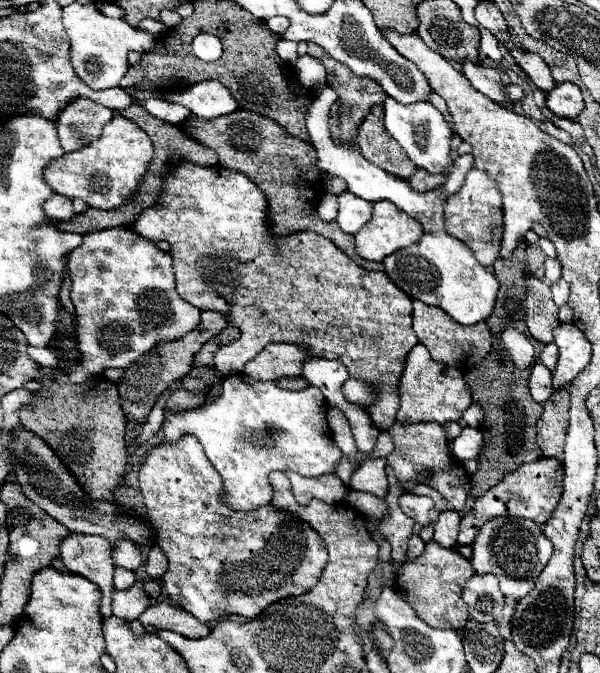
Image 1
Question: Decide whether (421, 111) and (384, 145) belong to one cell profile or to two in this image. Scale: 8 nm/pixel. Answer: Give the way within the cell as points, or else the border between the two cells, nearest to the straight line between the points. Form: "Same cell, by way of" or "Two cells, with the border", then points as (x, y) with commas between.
Two cells, with the border (383, 105), (385, 110), (384, 126), (386, 130), (406, 151), (409, 159), (412, 160), (417, 168)

